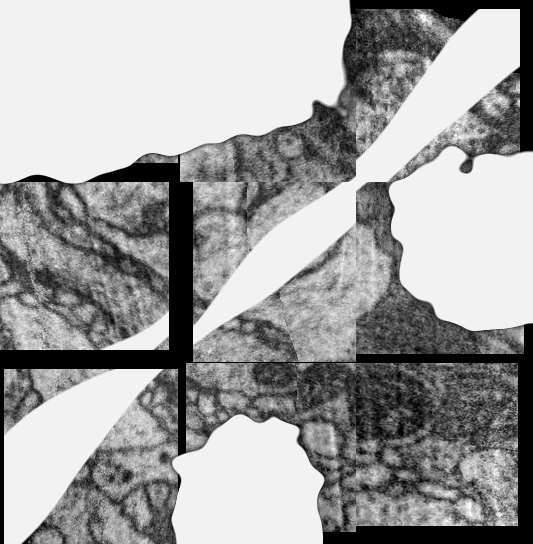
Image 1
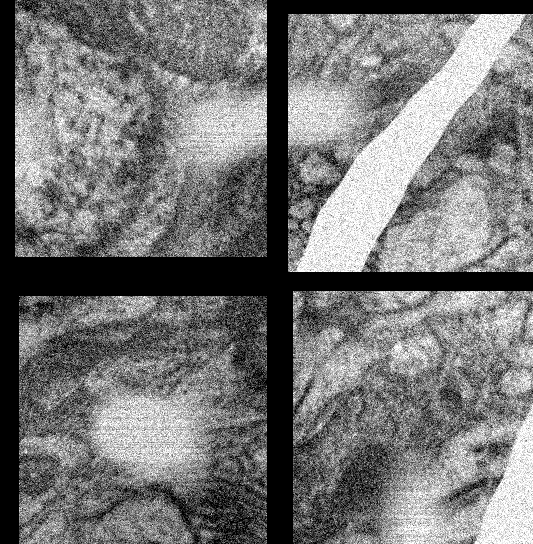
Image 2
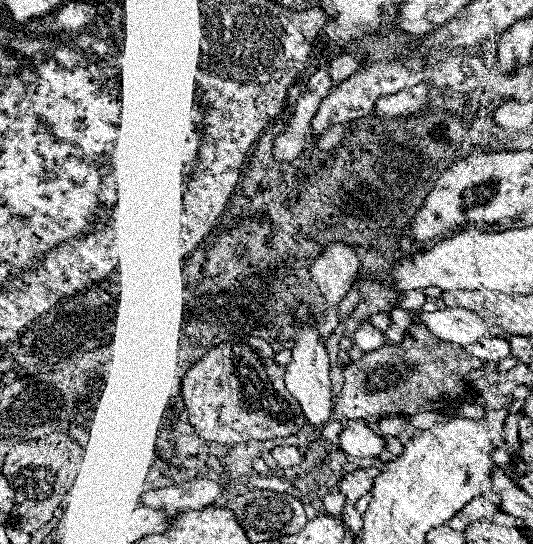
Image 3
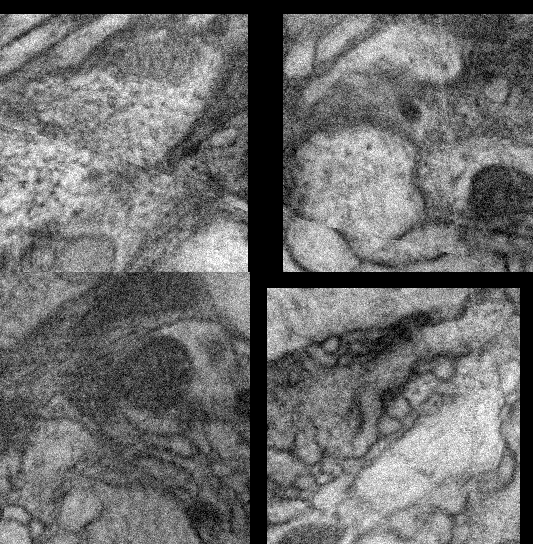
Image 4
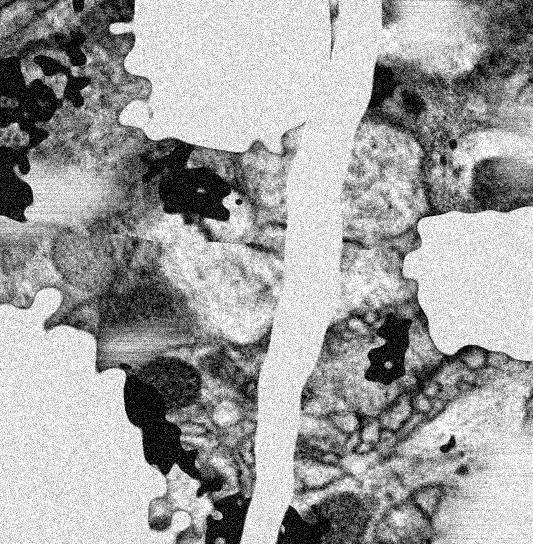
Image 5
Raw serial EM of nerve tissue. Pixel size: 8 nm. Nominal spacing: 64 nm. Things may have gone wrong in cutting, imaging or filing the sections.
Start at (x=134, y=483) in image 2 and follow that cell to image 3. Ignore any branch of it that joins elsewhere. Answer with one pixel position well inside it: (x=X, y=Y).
(x=201, y=494)

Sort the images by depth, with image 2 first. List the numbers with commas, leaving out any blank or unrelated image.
2, 3, 4, 5, 1

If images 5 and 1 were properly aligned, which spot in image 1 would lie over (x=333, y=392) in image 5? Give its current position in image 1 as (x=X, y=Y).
(x=239, y=374)

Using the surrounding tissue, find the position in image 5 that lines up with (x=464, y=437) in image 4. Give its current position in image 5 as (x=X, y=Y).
(x=488, y=427)

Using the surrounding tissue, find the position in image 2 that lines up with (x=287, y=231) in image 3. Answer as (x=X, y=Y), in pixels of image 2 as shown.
(x=247, y=200)

